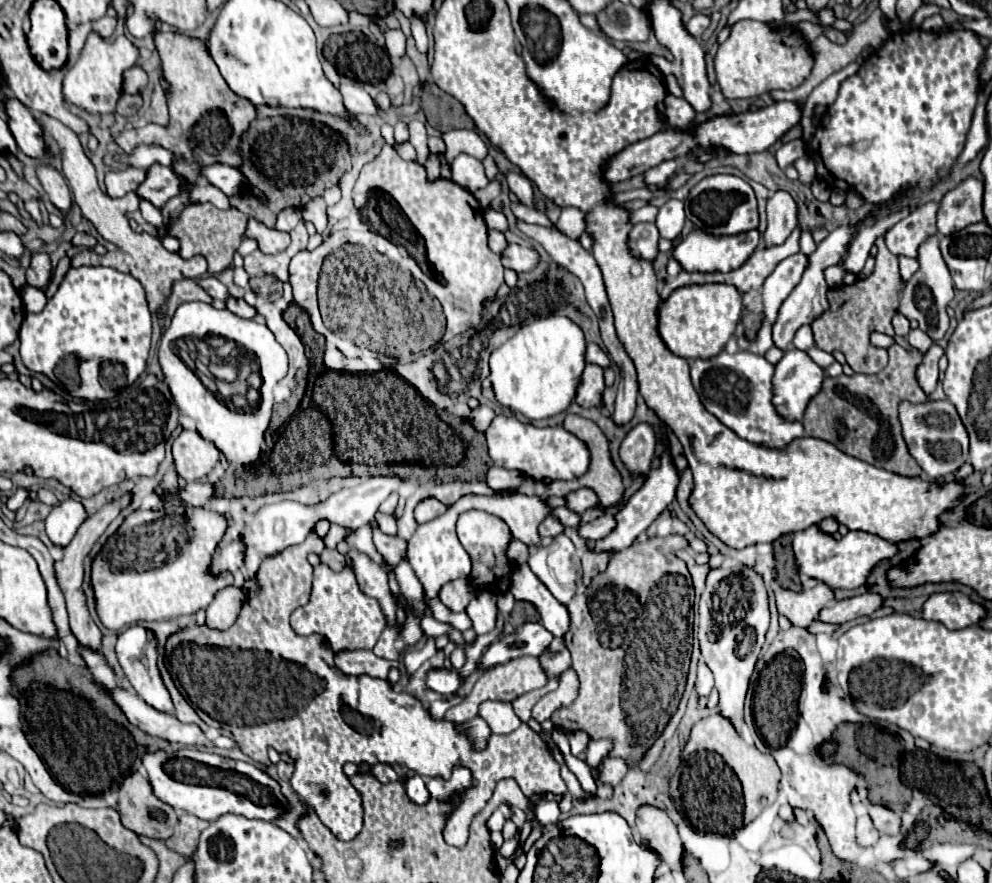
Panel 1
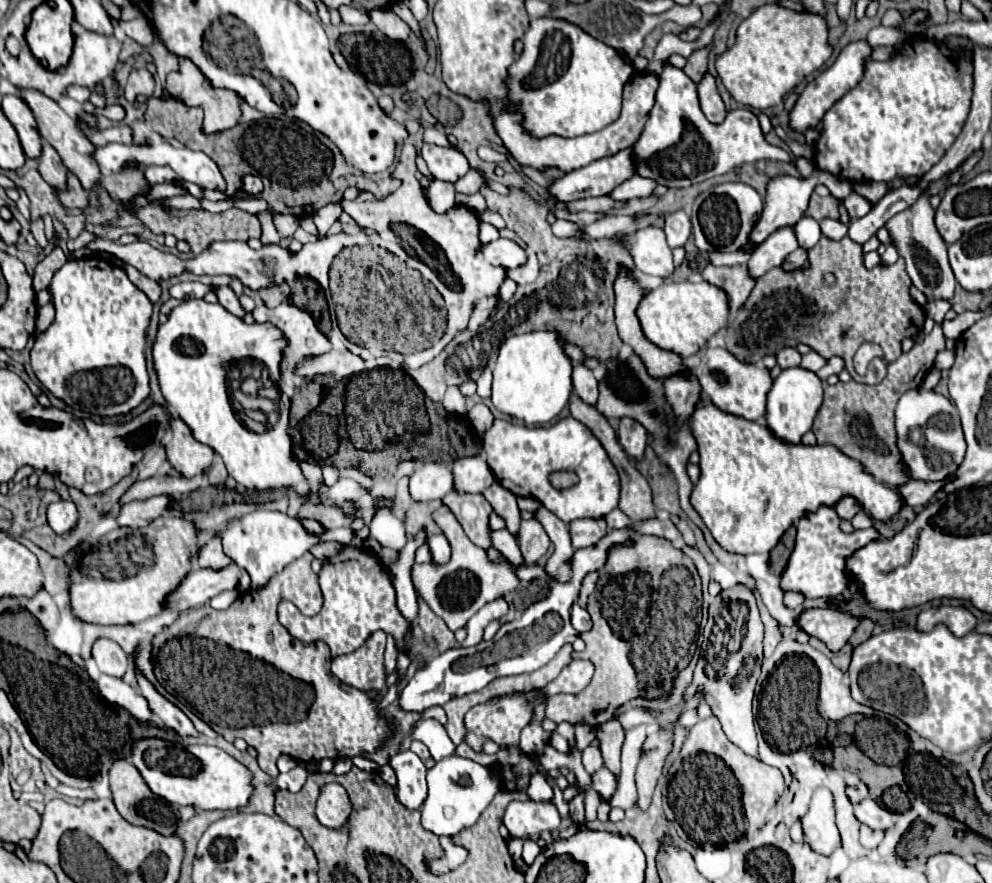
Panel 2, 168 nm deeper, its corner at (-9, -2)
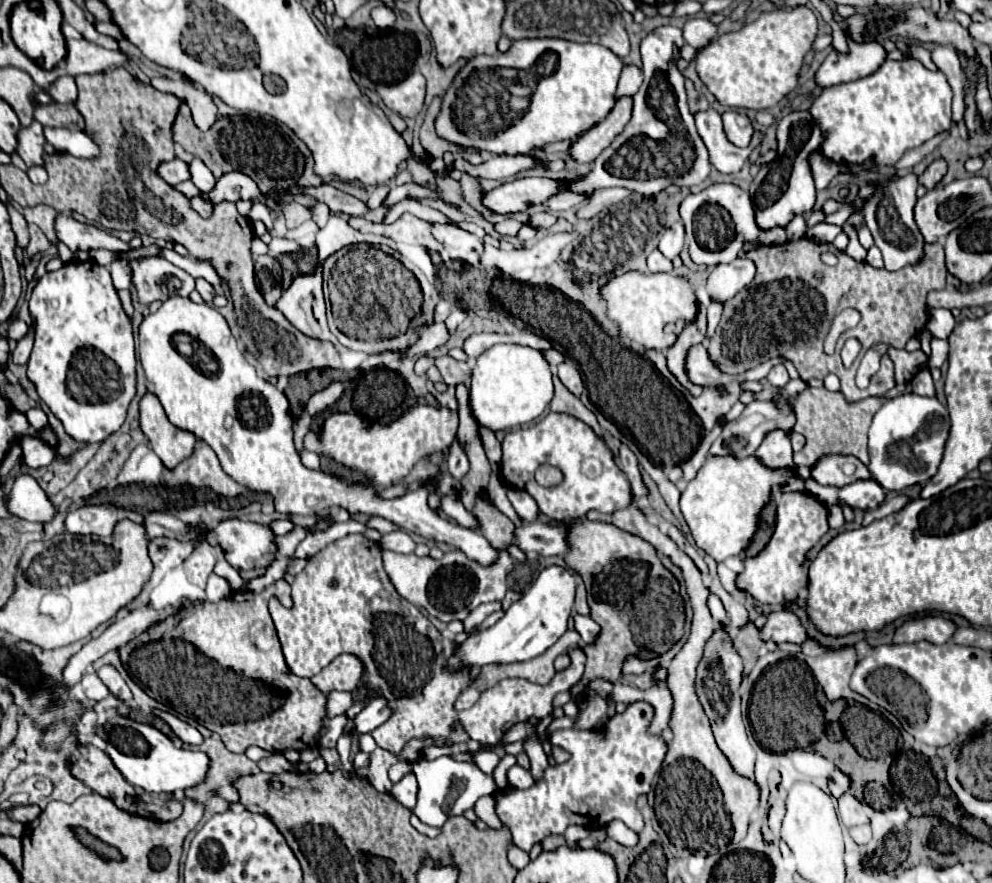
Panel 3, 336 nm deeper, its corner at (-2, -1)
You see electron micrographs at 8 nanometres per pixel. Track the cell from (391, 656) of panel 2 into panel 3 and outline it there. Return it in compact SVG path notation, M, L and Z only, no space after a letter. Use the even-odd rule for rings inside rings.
M331 691L327 701L327 717L335 717L345 713L351 705L355 705L355 691Z

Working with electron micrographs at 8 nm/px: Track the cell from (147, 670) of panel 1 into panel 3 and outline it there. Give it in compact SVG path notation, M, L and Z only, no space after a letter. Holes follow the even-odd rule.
M155 709L153 711L159 719L163 719L171 729L173 729L173 733L183 741L183 743L191 743L191 745L199 745L201 741L203 741L203 737L201 737L201 733L195 729L195 727L191 727L189 723L185 723L185 721L181 721L181 719L177 719L175 715L171 715L171 713L165 713L165 711L159 711L159 709Z

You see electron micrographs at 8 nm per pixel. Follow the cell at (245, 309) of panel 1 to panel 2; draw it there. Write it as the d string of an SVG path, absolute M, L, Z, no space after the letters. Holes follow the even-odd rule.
M218 286L218 288L214 288L214 294L218 296L218 302L220 302L230 314L234 314L234 316L238 316L238 318L242 318L242 316L246 314L246 312L242 310L240 302L238 302L238 296L232 292L230 286Z

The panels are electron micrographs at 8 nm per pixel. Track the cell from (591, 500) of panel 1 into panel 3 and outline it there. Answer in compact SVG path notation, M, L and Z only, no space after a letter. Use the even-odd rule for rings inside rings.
M549 413L545 419L525 427L509 431L501 443L501 479L507 489L523 489L527 491L539 505L541 513L553 521L565 521L583 517L595 509L601 513L613 513L631 503L631 487L625 473L613 461L613 453L599 439L589 425L583 421L565 415L565 413ZM541 463L549 463L559 467L565 475L563 483L557 487L541 487L537 485L533 473Z

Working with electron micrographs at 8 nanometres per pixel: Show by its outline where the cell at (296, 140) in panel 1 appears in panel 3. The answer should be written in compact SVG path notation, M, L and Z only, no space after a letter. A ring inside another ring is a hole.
M181 103L173 125L173 139L191 155L203 159L215 179L227 171L239 171L249 175L259 185L263 195L287 195L303 175L305 157L301 155L299 147L281 131L283 129L275 121L247 115L219 117L209 131L199 131L191 119L189 107Z

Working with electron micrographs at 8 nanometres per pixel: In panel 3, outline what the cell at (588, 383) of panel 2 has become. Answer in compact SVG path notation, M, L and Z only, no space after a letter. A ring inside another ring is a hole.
M561 363L561 365L559 365L559 379L563 381L563 385L565 385L575 397L579 397L579 395L583 393L583 389L585 389L585 383L583 383L581 373L579 373L575 367L571 367L569 363Z

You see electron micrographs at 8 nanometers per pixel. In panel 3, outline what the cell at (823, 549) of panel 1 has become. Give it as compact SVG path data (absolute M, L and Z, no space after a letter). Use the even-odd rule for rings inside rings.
M805 491L783 493L777 501L777 525L769 545L753 559L745 561L745 571L739 575L737 585L761 603L787 603L795 601L801 589L807 589L807 553L827 533L827 509Z

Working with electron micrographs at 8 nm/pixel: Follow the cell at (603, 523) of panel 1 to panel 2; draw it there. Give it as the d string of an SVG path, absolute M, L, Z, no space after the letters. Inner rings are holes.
M594 518L574 520L568 524L568 532L570 532L570 542L574 550L586 548L606 536L606 522L602 518L600 520L594 520Z

